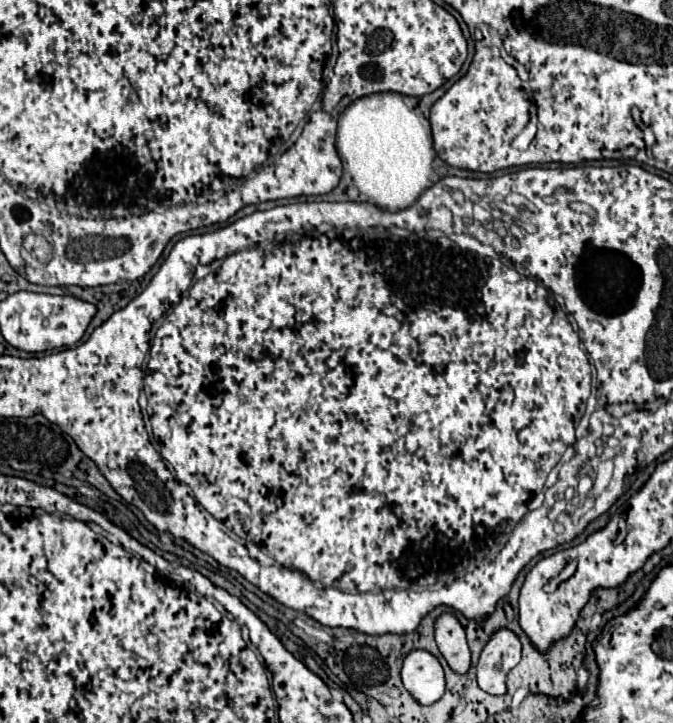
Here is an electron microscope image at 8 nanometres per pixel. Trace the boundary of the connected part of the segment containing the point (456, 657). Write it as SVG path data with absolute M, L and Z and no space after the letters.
M441 613L435 619L435 641L449 667L457 673L467 673L471 653L465 641L465 629L453 613Z

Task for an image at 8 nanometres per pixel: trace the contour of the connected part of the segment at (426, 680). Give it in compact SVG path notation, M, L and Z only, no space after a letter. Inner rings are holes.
M413 649L403 661L401 679L405 689L421 703L431 705L445 693L445 673L435 655L425 649Z

